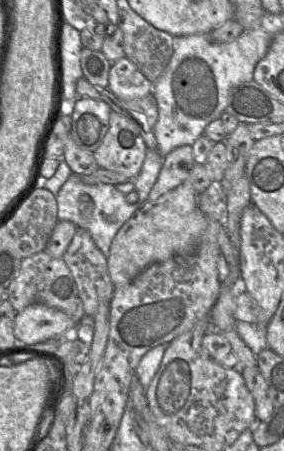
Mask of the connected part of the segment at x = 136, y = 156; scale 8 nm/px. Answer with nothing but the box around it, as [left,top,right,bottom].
[93,111,146,180]

